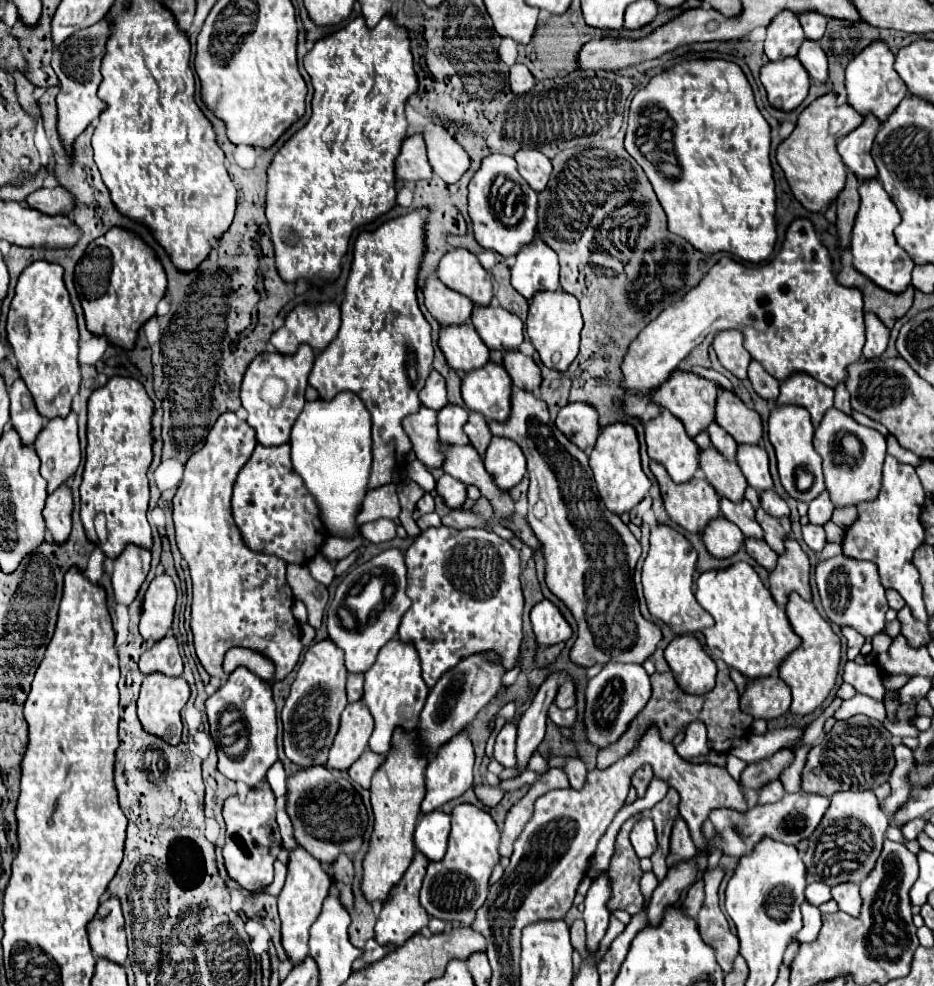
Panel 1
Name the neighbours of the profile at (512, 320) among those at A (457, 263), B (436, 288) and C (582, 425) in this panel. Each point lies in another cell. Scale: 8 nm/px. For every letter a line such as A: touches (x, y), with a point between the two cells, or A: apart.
A: touches (481, 306)
B: touches (471, 314)
C: apart

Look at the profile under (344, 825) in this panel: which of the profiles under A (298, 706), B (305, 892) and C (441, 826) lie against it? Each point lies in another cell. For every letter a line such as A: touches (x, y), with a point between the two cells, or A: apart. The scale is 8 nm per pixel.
A: touches (314, 765)
B: touches (312, 855)
C: apart

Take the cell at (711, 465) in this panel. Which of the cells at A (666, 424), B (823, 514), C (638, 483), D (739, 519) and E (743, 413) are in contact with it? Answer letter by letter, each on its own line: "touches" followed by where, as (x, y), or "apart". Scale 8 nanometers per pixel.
A: touches (698, 461)
B: apart
C: apart
D: touches (732, 500)
E: apart

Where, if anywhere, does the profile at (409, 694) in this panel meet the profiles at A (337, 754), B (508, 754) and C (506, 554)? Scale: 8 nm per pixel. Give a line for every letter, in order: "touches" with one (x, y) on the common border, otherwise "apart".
A: touches (372, 718)
B: apart
C: touches (418, 656)

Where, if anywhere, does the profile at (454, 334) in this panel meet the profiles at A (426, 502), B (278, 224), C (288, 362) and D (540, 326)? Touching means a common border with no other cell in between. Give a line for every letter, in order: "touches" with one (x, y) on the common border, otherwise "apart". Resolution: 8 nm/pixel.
A: apart
B: apart
C: apart
D: apart

